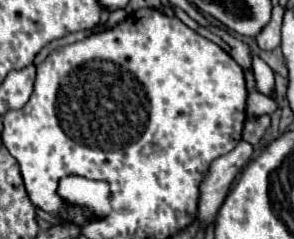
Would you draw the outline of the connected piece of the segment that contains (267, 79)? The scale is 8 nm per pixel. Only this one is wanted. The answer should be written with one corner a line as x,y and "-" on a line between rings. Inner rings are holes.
252,55
252,70
255,76
257,90
271,97
275,90
273,70
271,70
271,68
257,55

